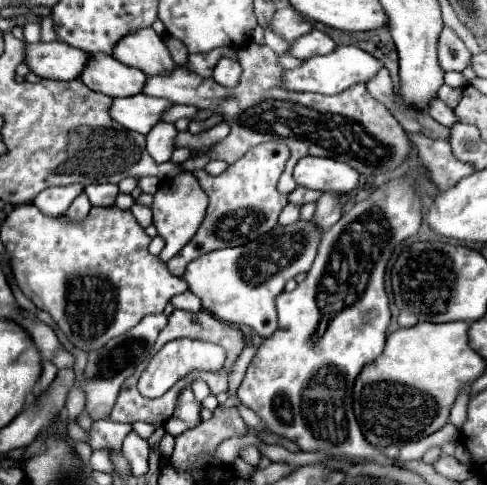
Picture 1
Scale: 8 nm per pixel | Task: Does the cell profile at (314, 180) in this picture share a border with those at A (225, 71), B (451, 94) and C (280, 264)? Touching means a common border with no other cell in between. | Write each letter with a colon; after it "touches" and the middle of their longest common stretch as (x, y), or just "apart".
A: apart
B: apart
C: apart

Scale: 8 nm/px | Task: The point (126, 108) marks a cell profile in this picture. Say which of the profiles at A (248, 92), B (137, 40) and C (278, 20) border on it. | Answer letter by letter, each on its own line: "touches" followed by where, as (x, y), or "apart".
A: touches (158, 97)
B: apart
C: apart

